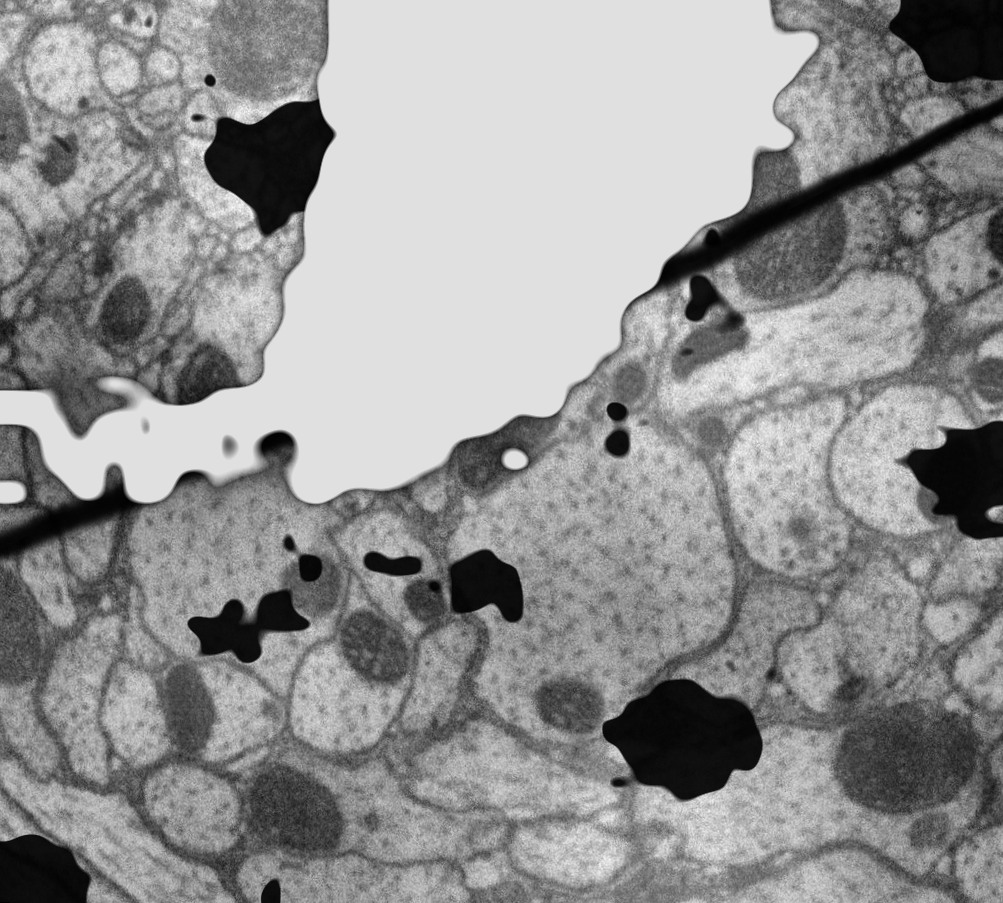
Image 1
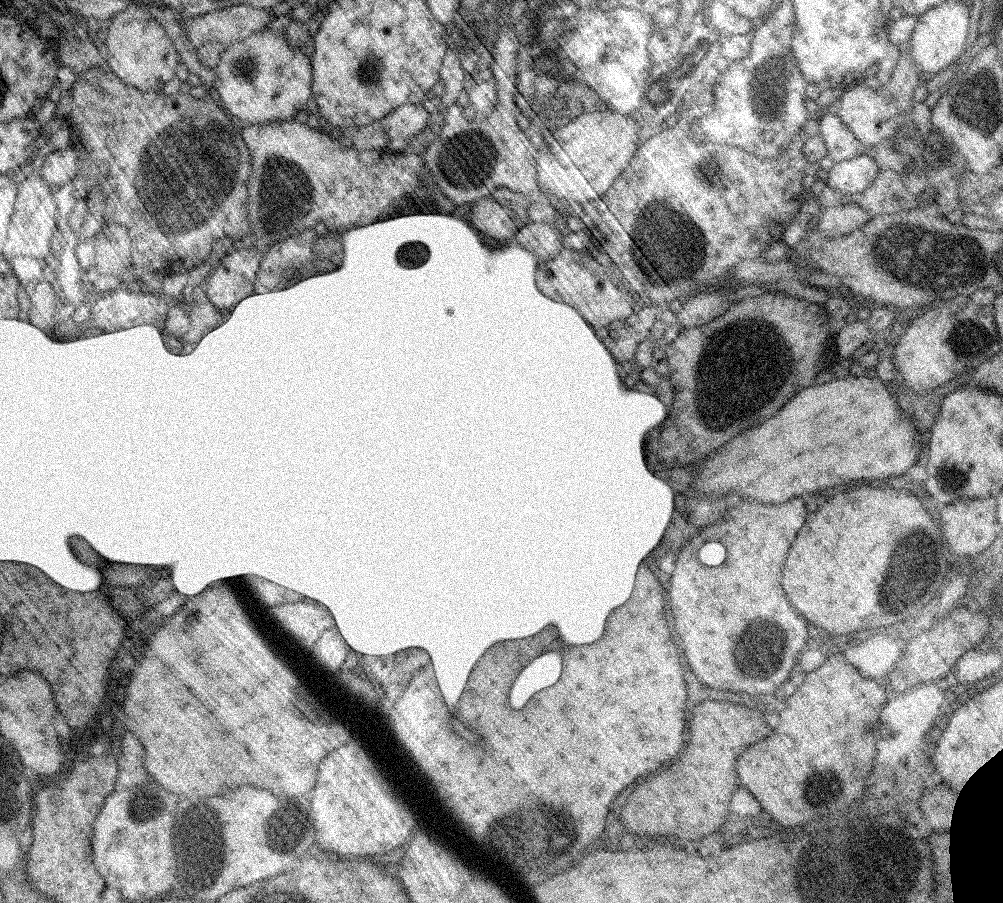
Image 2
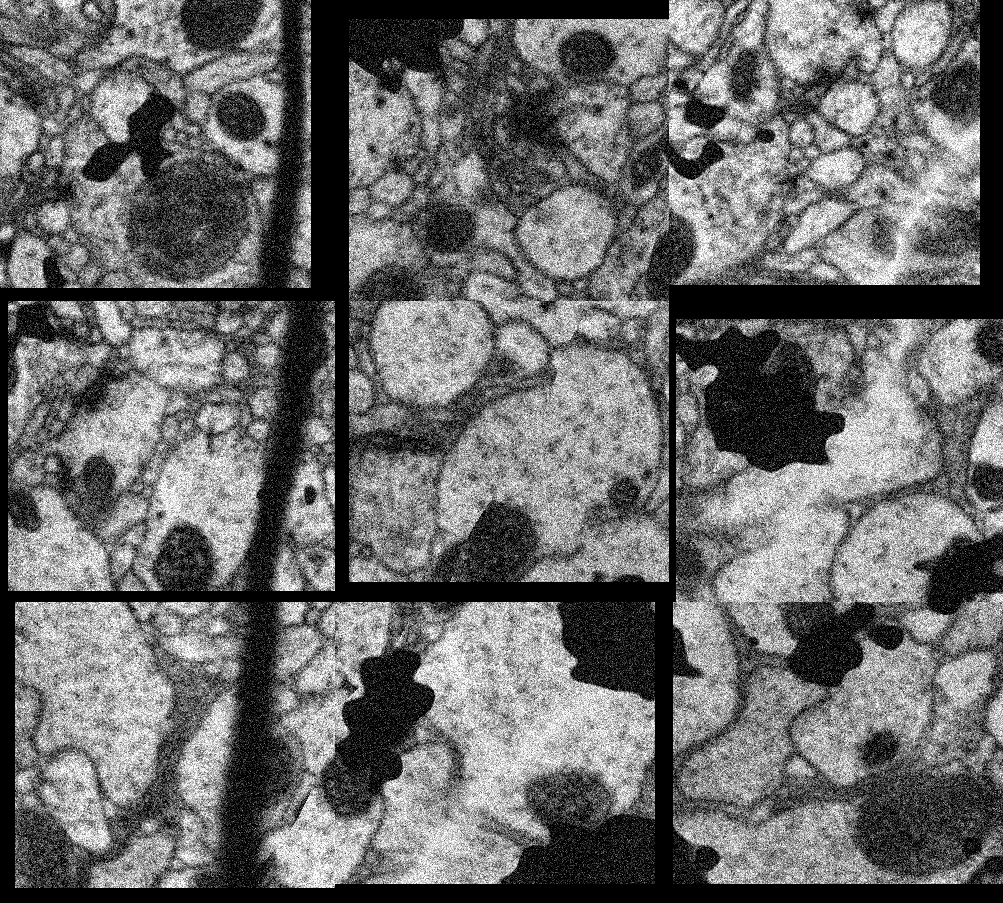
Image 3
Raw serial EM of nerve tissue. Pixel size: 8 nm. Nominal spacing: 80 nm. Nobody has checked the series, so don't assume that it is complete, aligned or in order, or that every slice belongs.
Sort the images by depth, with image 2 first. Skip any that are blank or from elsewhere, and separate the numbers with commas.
2, 3, 1

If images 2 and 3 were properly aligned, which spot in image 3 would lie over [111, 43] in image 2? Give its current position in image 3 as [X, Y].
[102, 95]

